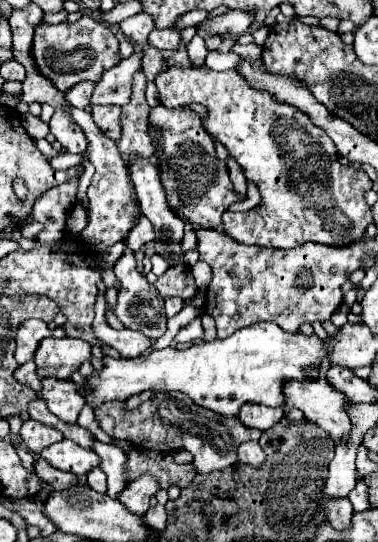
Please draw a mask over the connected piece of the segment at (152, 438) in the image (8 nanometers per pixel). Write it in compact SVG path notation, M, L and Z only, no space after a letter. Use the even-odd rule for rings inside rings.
M157 394L153 400L139 404L135 410L125 410L125 416L123 416L123 402L103 404L103 408L95 408L95 418L109 436L117 440L133 442L145 450L191 452L195 456L195 468L199 474L209 474L235 464L239 444L245 440L259 440L263 434L259 430L245 428L239 418L227 418L207 408L199 408L199 412L193 412L197 408L189 408L189 406L167 408L169 404L171 404L171 398L167 394Z

